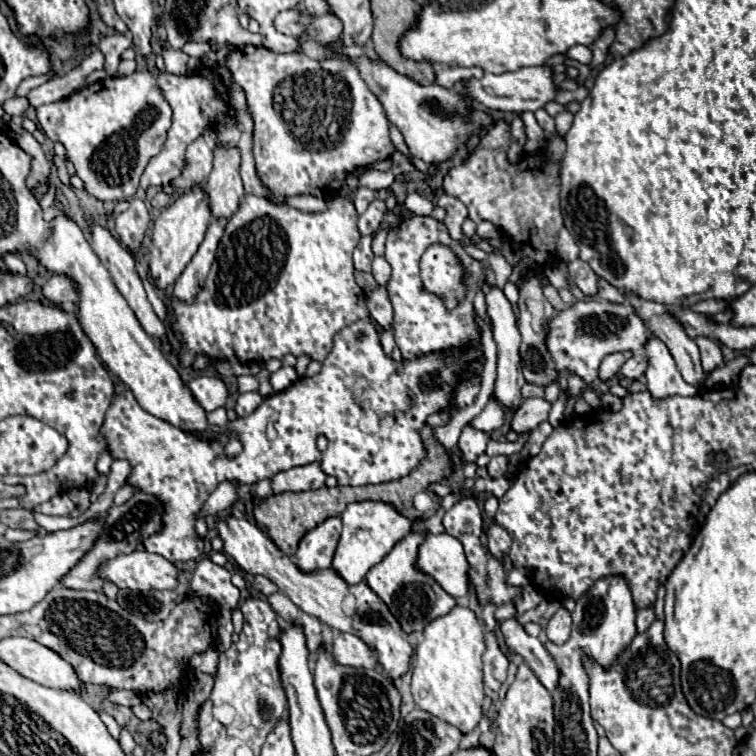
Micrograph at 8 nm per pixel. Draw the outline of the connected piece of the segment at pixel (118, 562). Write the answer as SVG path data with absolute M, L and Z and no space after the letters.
M137 550L105 560L97 568L97 576L113 582L117 588L129 590L165 590L175 588L177 568L159 554Z

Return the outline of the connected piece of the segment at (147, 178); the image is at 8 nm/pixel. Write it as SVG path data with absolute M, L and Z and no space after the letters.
M161 72L157 76L157 84L163 90L165 100L171 104L173 108L173 124L167 132L167 140L163 150L159 152L159 156L151 158L151 162L147 164L143 176L141 176L141 188L149 188L149 186L163 186L169 184L173 178L177 178L183 170L183 152L187 148L187 144L191 144L197 136L201 136L203 130L213 128L213 124L217 122L217 118L225 112L223 102L219 98L219 92L227 90L227 84L221 80L221 88L217 90L213 86L211 80L207 80L203 74L191 74L191 76L175 76L175 74L167 74Z

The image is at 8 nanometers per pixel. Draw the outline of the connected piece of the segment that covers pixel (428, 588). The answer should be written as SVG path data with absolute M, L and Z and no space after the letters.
M423 532L407 534L365 576L365 584L389 606L391 614L399 620L401 628L407 634L421 632L435 616L443 616L443 614L447 614L455 606L455 600L451 596L447 596L447 592L443 592L435 584L435 580L431 580L429 576L423 576L423 572L419 572L415 568L415 552L417 552L417 546L423 542L423 538L425 538Z

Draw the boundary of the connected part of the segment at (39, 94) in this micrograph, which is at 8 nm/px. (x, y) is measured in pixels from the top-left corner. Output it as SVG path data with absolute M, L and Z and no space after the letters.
M93 52L89 58L83 60L83 64L75 70L71 70L67 76L63 78L53 78L49 82L45 82L43 86L39 88L33 88L29 94L27 94L27 100L33 108L41 106L41 104L47 104L47 102L57 102L65 96L69 96L73 90L77 90L85 78L93 72L93 70L101 70L104 67L104 56L101 52Z

